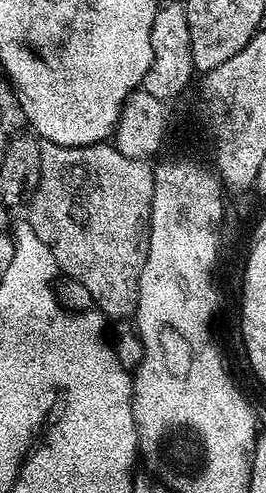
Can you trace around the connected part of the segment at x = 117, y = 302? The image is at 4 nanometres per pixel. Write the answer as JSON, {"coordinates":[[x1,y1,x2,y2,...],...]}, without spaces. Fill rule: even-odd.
{"coordinates":[[107,141,80,147,41,142,40,181,29,200,31,232,51,250,56,268,76,279,108,320,130,320,139,308,141,273,151,244,154,171,148,160,125,157]]}

